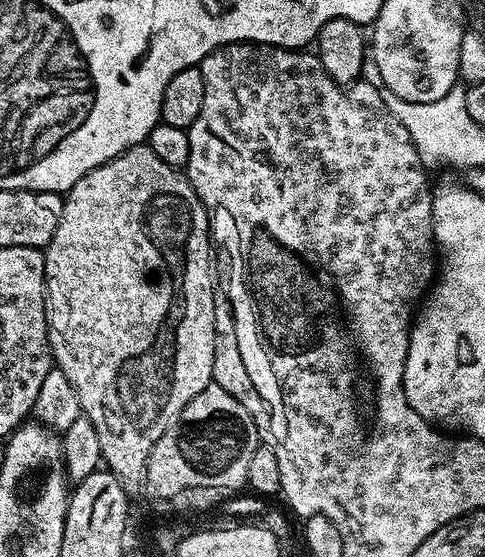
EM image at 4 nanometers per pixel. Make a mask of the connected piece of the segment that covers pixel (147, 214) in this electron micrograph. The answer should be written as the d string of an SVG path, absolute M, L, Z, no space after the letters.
M144 143L137 144L136 147L129 148L126 152L121 152L116 158L96 166L91 172L84 174L84 178L80 178L80 182L76 182L76 186L72 186L69 192L65 193L62 201L60 222L56 226L56 234L52 234L50 243L44 249L46 253L46 325L50 335L50 352L54 356L57 371L62 372L64 378L68 378L68 382L72 382L72 390L76 390L76 398L80 398L82 416L90 420L92 426L95 427L96 434L99 435L100 454L102 455L101 463L105 465L109 472L116 474L116 478L127 490L141 489L143 487L146 479L146 463L152 454L152 446L156 446L156 442L160 442L160 438L164 434L164 430L168 430L168 426L172 426L178 421L180 410L184 410L184 406L188 406L188 402L192 398L196 398L196 394L200 394L200 390L204 390L213 381L214 327L212 326L212 310L214 309L216 285L214 285L213 278L210 277L210 248L212 249L210 218L206 208L202 205L202 199L198 197L196 189L190 185L189 179L179 169L169 168L164 162L160 162L160 158L156 158L156 154L152 154L149 143Z

